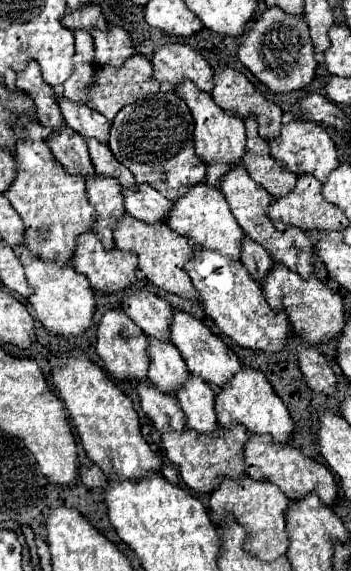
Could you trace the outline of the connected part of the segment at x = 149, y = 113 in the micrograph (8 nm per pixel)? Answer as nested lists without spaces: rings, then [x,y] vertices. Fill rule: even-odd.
[[[160,91],[118,111],[112,121],[108,145],[116,159],[132,171],[136,183],[148,183],[174,201],[182,193],[182,185],[198,183],[206,175],[206,163],[194,151],[192,131],[194,119],[186,103],[172,91]]]

